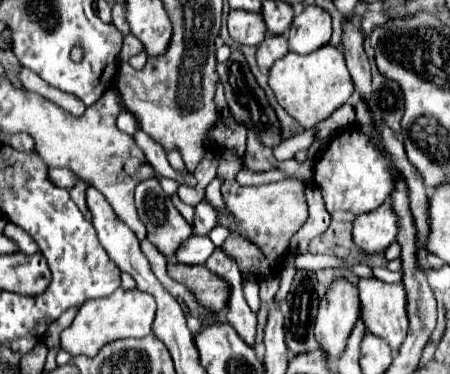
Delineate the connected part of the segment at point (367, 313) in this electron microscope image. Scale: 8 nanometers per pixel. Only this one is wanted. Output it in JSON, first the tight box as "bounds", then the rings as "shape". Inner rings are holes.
{"bounds":[359,278,409,352],"shape":[[[361,278],[359,284],[359,300],[361,300],[361,318],[367,326],[367,330],[383,340],[393,348],[393,352],[399,350],[407,336],[409,320],[407,320],[407,298],[403,284],[387,284],[375,278]]]}

